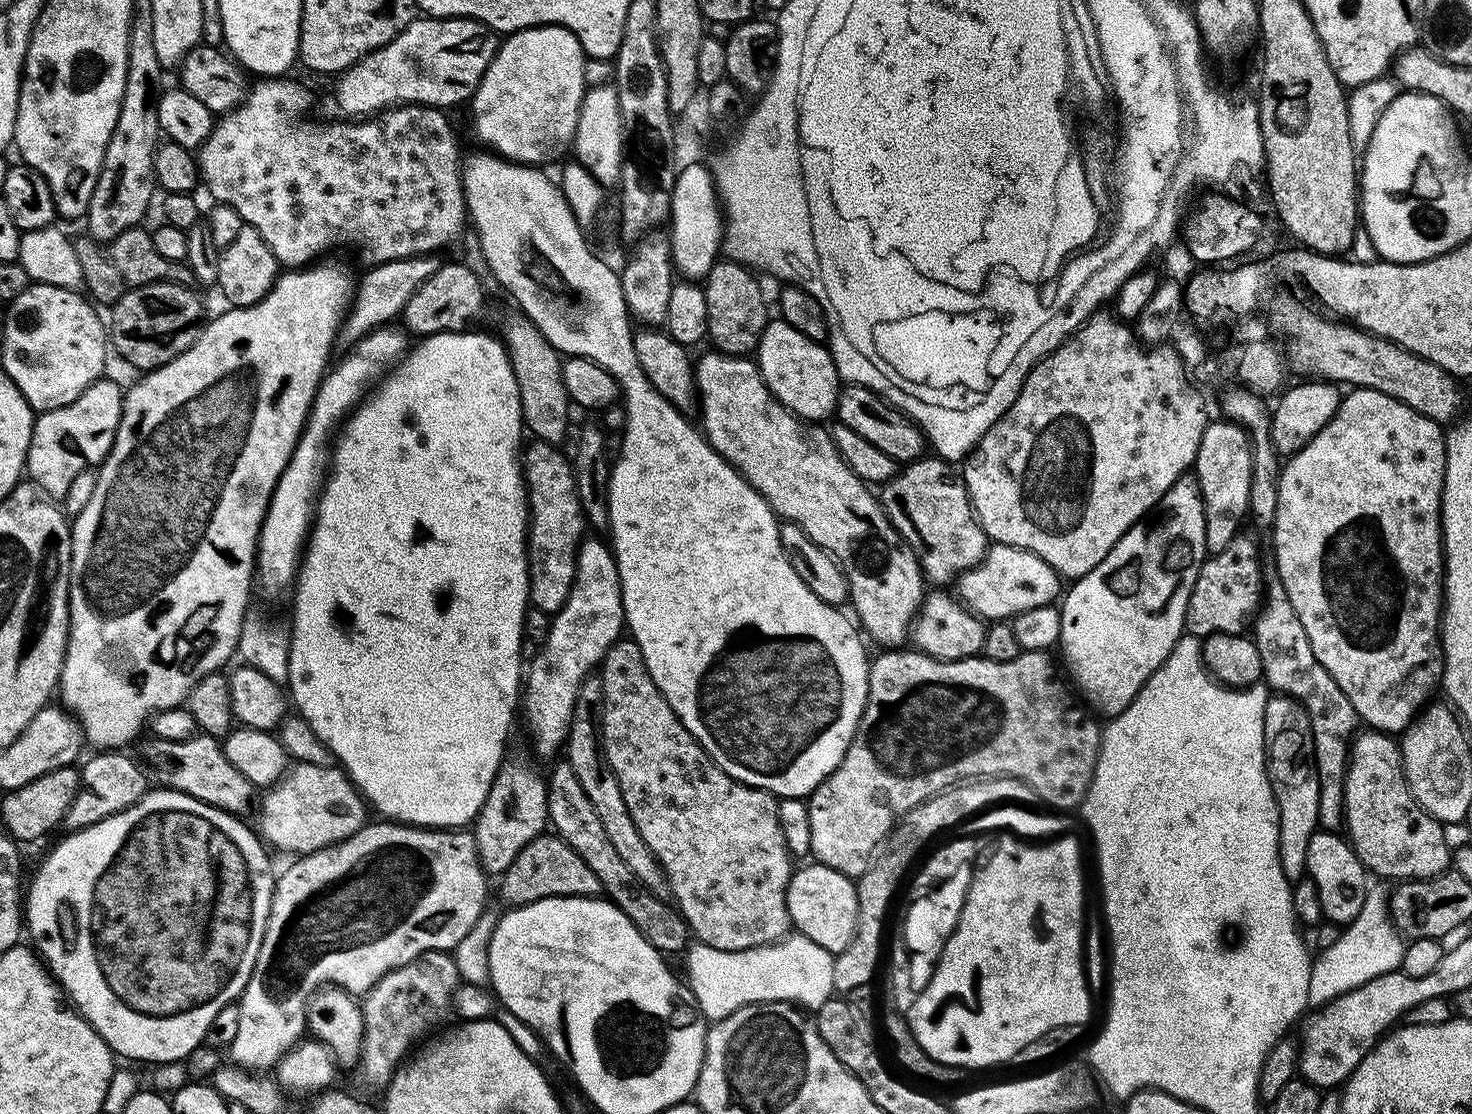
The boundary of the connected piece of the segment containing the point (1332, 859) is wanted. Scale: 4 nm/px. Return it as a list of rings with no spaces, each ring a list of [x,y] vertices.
[[[1318,830],[1310,838],[1310,847],[1306,849],[1306,876],[1316,887],[1316,900],[1320,903],[1320,908],[1324,911],[1323,919],[1333,924],[1347,926],[1354,922],[1362,910],[1363,903],[1370,887],[1370,876],[1366,871],[1364,863],[1358,858],[1358,854],[1348,843],[1343,835],[1337,834],[1332,830]]]

